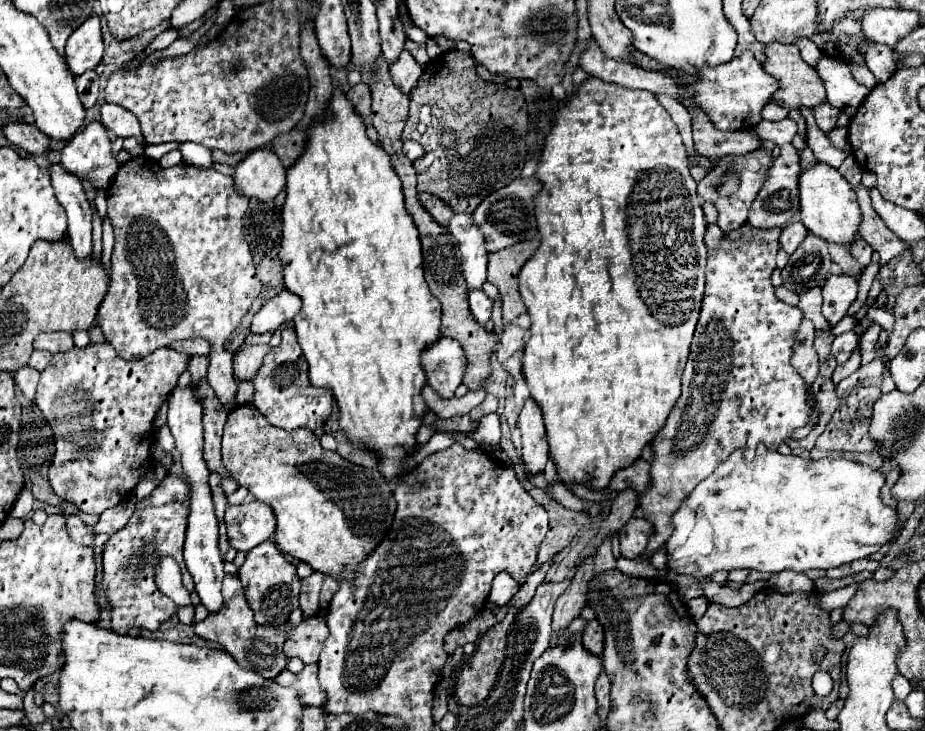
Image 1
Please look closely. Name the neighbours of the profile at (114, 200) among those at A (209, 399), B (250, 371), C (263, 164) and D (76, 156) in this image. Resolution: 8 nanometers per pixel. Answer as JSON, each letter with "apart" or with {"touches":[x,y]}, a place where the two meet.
{"A":{"touches":[214,391]},"B":{"touches":[232,370]},"C":{"touches":[238,190]},"D":{"touches":[114,178]}}

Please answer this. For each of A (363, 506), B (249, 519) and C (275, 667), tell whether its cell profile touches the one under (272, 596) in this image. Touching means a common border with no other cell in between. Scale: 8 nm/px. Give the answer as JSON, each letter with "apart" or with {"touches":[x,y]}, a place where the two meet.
{"A":{"touches":[279,549]},"B":{"touches":[258,544]},"C":{"touches":[251,608]}}

